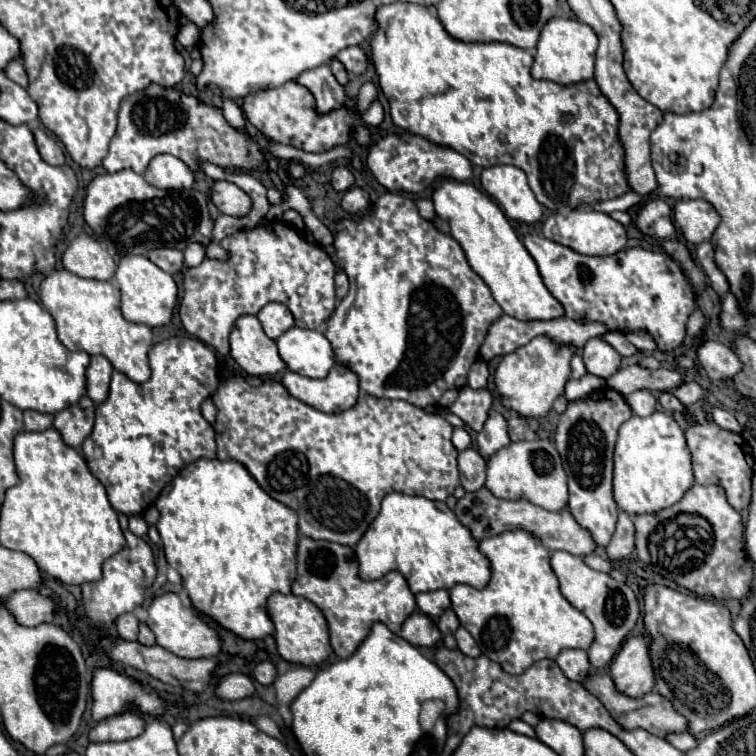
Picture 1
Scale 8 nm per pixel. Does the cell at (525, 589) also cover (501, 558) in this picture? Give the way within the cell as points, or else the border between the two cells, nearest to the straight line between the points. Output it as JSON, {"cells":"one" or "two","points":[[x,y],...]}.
{"cells":"one","points":[[521,590]]}

